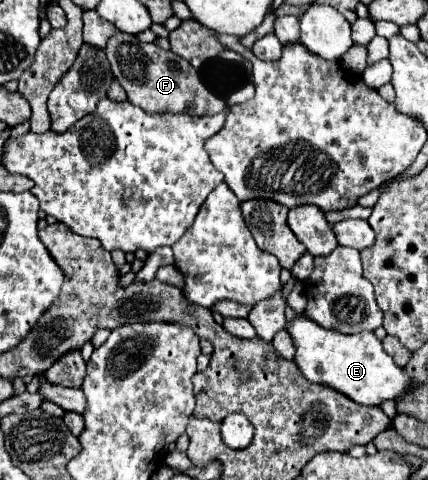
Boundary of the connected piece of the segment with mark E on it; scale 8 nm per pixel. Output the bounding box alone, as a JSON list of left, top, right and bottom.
[286,316,410,404]

